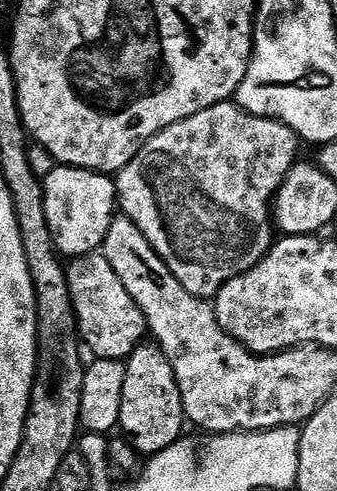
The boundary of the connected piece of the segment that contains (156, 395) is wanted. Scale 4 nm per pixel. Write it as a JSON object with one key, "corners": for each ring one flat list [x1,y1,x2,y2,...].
{"corners":[[154,343,138,345,131,352,130,357,126,358,125,364,127,370,125,371,125,387,121,391,121,415,119,416,118,428,127,432,125,434,126,440,140,454,154,455,170,447,175,441,183,437,185,433,185,430,183,430,185,414,181,391,177,387,177,375,173,375,173,367,169,363,169,359]]}

